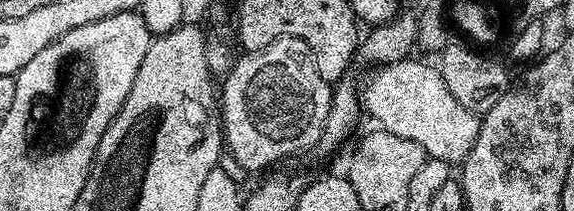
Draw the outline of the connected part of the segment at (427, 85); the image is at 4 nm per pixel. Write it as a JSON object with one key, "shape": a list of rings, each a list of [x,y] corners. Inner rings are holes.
{"shape":[[[406,59],[380,66],[377,74],[363,85],[363,109],[377,120],[380,128],[399,135],[399,139],[411,139],[419,143],[429,157],[450,163],[464,162],[475,147],[475,139],[481,130],[481,117],[458,102],[441,78],[436,64]]]}

